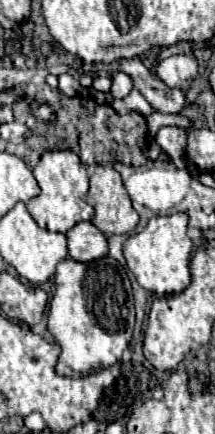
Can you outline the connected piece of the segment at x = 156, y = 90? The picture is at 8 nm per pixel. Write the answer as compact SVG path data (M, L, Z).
M122 58L118 60L118 66L120 72L132 78L134 88L140 90L158 112L180 112L184 108L184 92L178 88L168 88L152 76L138 58Z

